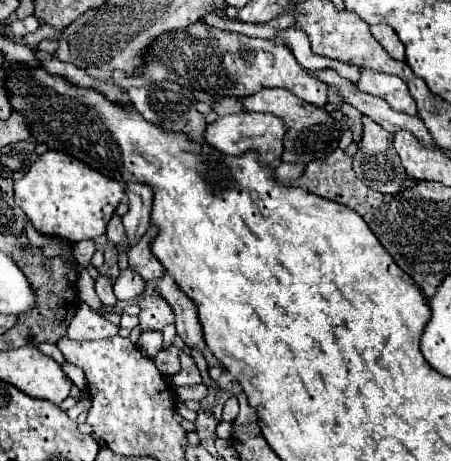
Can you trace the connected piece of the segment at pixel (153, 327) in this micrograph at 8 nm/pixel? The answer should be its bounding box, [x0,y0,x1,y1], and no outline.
[139,295,175,331]

